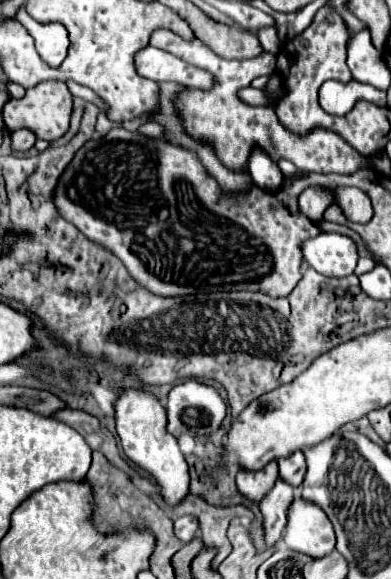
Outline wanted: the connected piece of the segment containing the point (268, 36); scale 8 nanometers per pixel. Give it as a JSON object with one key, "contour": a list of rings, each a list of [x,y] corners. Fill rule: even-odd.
{"contour":[[[275,25],[259,29],[257,35],[259,35],[259,41],[261,41],[261,45],[263,45],[265,51],[271,51],[271,53],[275,55],[275,51],[281,49],[281,43],[275,41],[275,37],[277,37],[277,29],[275,29]]]}

